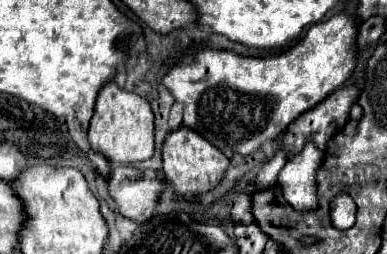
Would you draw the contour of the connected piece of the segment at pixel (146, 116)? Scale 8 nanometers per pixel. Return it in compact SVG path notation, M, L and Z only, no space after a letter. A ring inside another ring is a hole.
M114 82L106 84L106 88L102 88L96 100L96 110L88 128L88 142L90 148L96 154L102 154L110 164L136 164L136 162L150 160L154 154L154 114L150 110L150 104L138 94L120 90Z

